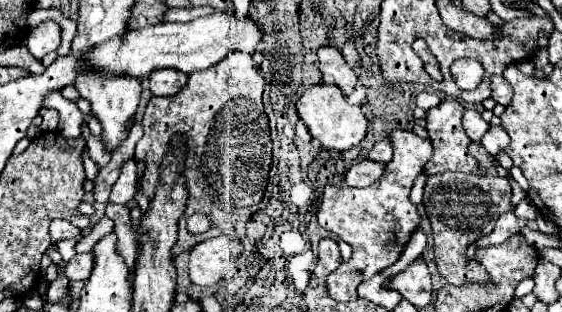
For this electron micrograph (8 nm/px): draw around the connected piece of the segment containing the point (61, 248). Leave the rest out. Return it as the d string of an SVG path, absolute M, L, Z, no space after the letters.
M74 238L74 240L64 240L64 242L60 242L60 244L56 244L58 246L58 252L62 254L62 260L64 262L68 262L76 252L74 252L74 244L78 242L80 238Z

